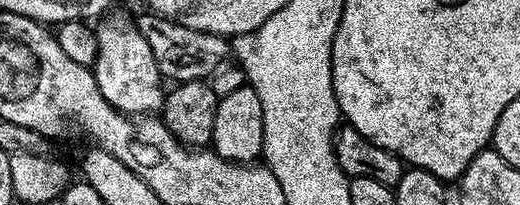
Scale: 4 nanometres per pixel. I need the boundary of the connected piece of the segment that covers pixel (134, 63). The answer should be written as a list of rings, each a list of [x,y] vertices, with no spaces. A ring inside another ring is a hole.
[[[115,16],[112,20],[107,20],[103,25],[95,28],[95,37],[97,38],[97,54],[93,71],[95,73],[95,81],[101,90],[101,94],[105,99],[115,107],[118,112],[126,112],[128,114],[155,114],[163,107],[165,87],[164,77],[161,75],[161,64],[157,59],[156,49],[143,35],[142,31],[127,16]]]

